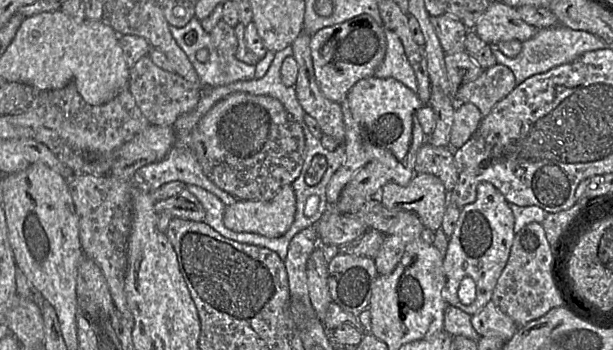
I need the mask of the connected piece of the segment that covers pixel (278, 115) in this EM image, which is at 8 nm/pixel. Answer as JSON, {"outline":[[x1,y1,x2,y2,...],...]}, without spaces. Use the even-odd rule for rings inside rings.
{"outline":[[236,92,215,104,198,122,193,129,189,147,194,150,206,176,218,187,230,193,238,200,271,200,284,186,291,185,300,175,305,157,304,127,301,123,290,120,281,102,266,95,253,95,245,92]]}

